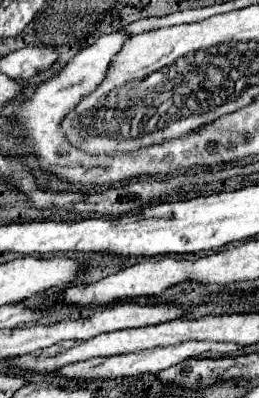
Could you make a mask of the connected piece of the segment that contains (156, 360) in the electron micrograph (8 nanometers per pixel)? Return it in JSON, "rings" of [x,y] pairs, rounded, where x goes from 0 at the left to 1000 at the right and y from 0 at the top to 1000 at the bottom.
{"rings":[[[695,859],[687,869],[641,869],[641,874],[595,874],[595,879],[533,879],[502,889],[448,889],[448,894],[394,894],[394,899],[347,899],[332,910],[293,910],[270,920],[247,920],[224,930],[232,945],[278,950],[278,955],[386,955],[386,950],[479,950],[479,945],[541,945],[564,935],[610,940],[672,915],[695,915],[703,905],[726,899],[764,899],[788,884],[842,884],[842,889],[896,889],[927,879],[934,869],[919,864],[873,864],[873,859]]]}

